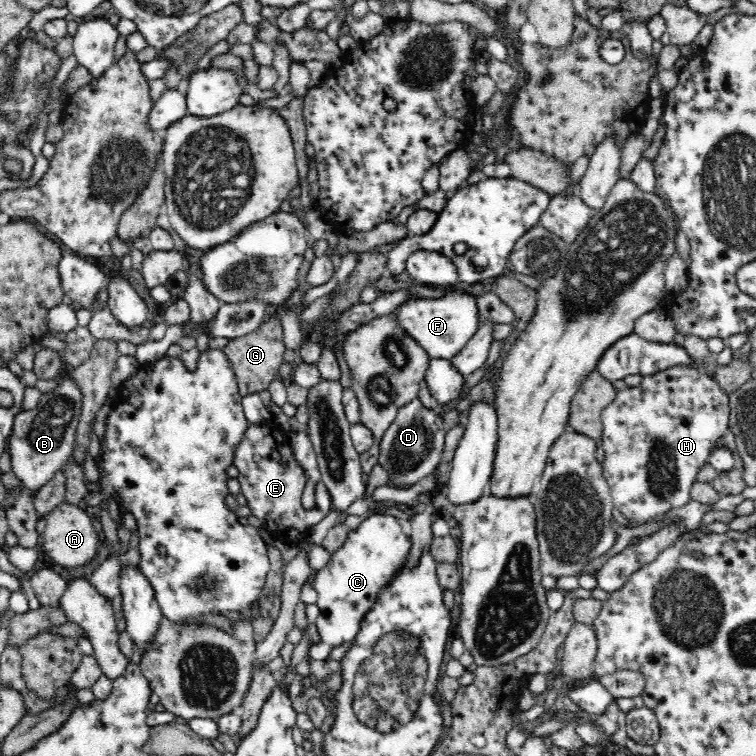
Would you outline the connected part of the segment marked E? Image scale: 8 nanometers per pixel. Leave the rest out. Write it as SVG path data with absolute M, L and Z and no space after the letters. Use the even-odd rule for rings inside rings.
M248 423L243 437L235 444L232 465L238 470L240 492L246 498L247 507L261 522L261 526L275 540L298 542L305 538L310 528L320 524L331 511L328 489L321 481L315 484L315 506L306 510L300 503L302 490L308 484L303 466L298 463L287 434L274 432L262 423Z

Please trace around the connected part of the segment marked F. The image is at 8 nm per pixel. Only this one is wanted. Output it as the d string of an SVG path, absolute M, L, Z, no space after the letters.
M454 294L436 299L409 297L392 314L398 328L418 343L429 358L450 360L463 350L480 325L477 322L479 307L469 295Z

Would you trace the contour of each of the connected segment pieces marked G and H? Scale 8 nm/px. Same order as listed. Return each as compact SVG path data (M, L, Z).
M278 313L270 316L268 320L258 326L256 332L242 335L238 338L230 338L228 344L222 346L219 350L224 353L228 365L232 367L232 372L238 382L240 397L267 390L270 387L270 383L278 379L278 369L285 362L284 352L287 347L284 341L281 317Z
M673 367L657 372L655 375L644 376L642 382L636 388L624 388L616 394L616 398L612 403L607 404L601 412L601 423L603 431L601 434L602 448L604 449L604 460L601 466L604 478L608 483L615 508L624 516L632 520L646 520L658 514L664 514L671 508L680 508L691 500L691 488L693 482L696 481L697 474L700 472L708 461L710 452L717 447L720 438L729 430L729 416L731 410L729 405L729 395L720 387L720 384L710 376L701 374L698 369L690 369L689 367Z

